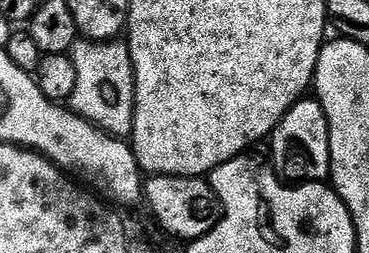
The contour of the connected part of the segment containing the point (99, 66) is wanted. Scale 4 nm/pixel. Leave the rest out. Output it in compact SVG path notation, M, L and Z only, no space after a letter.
M79 39L70 54L77 67L77 87L73 87L69 105L79 117L103 129L113 137L127 139L135 122L135 72L131 50L122 40L88 41Z

